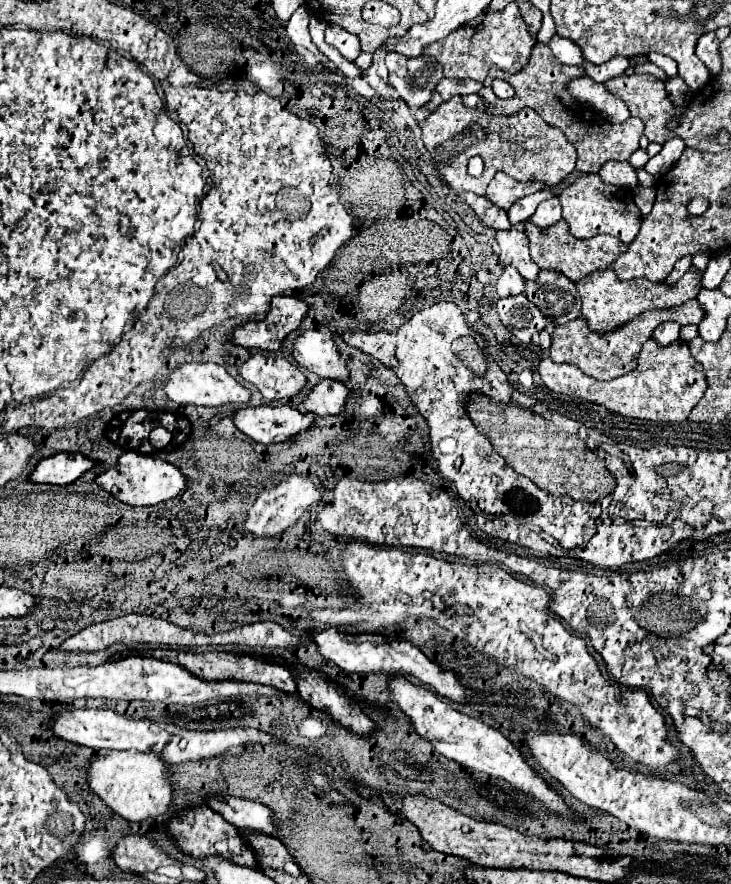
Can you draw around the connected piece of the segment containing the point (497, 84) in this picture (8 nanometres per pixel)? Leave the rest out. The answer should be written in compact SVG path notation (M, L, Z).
M494 79L492 82L494 94L501 99L508 99L514 95L514 89L504 80Z

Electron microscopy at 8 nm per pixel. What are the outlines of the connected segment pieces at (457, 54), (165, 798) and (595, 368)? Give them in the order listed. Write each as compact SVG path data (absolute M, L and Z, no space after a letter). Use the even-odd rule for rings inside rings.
M511 2L504 10L490 10L486 8L482 14L478 14L474 20L468 20L456 32L448 34L440 42L432 42L424 46L422 56L436 58L446 78L472 78L482 82L486 78L486 72L496 66L502 68L508 74L516 74L520 68L528 64L532 46L536 44L536 38L528 32L528 26L524 24L517 2Z
M108 752L104 756L96 756L86 766L86 782L96 796L104 800L110 810L120 814L126 820L146 820L154 816L162 816L170 808L172 788L168 782L168 768L158 754L136 754L136 752Z
M688 300L686 304L680 304L680 306L670 308L670 310L648 310L644 314L636 316L630 324L620 326L620 330L600 334L600 332L592 332L581 315L572 322L568 322L568 324L562 324L562 326L554 328L550 358L558 364L574 364L584 374L588 374L596 380L612 380L612 378L624 376L624 374L628 374L630 370L636 368L638 352L640 352L642 344L652 336L652 332L658 324L674 321L678 322L680 326L684 326L684 324L698 326L702 316L704 316L704 312L702 312L698 300Z

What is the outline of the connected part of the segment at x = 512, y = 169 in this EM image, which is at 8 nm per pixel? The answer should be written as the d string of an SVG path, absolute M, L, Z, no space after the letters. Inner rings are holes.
M452 96L448 102L438 106L428 120L420 122L420 128L426 150L438 162L444 178L452 180L448 186L458 196L462 192L474 192L478 196L484 194L488 182L500 170L514 180L538 180L552 188L574 170L576 162L576 150L566 140L564 132L556 126L548 126L532 108L524 108L514 116L492 116L476 108L466 108L462 106L460 96ZM472 156L480 156L484 160L484 170L478 178L472 178L466 172Z

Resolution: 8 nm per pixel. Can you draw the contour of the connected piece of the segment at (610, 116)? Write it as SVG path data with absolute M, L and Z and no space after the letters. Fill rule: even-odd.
M590 76L572 80L568 84L568 90L580 104L598 110L606 120L612 123L622 123L631 116L626 104L620 102L618 96L610 94L602 84L594 82Z

